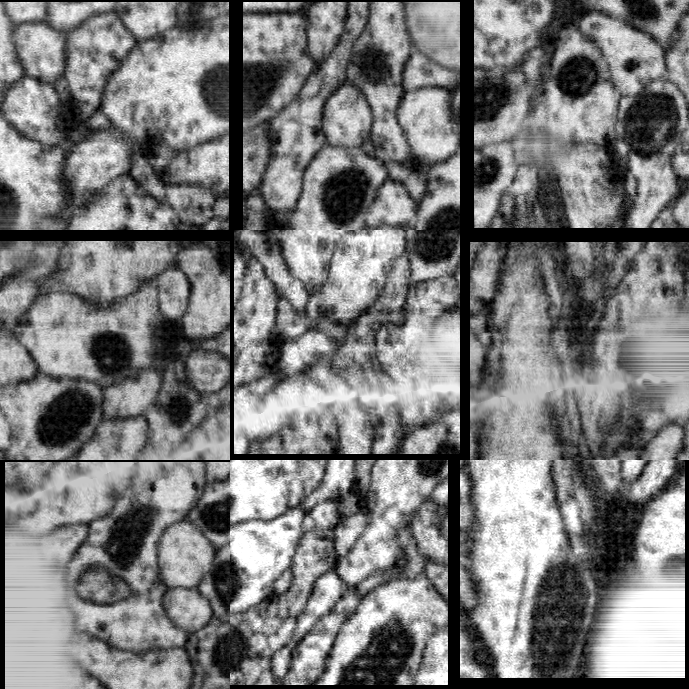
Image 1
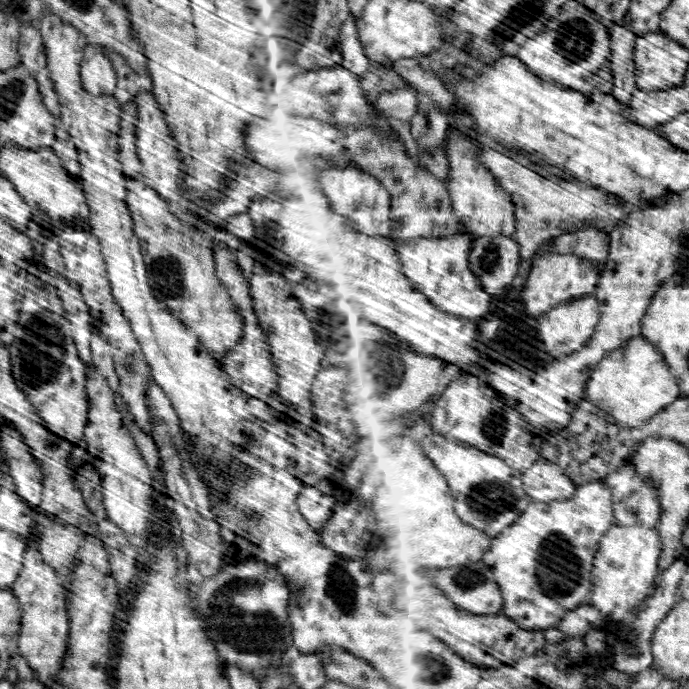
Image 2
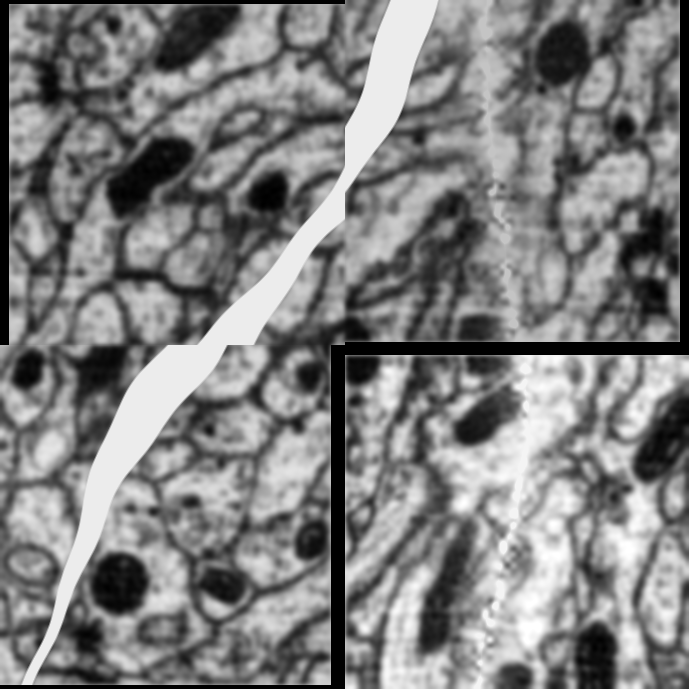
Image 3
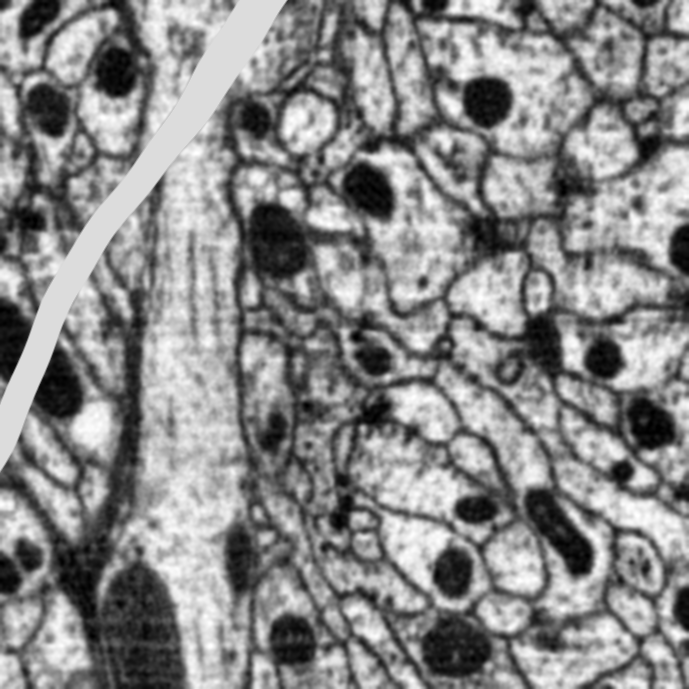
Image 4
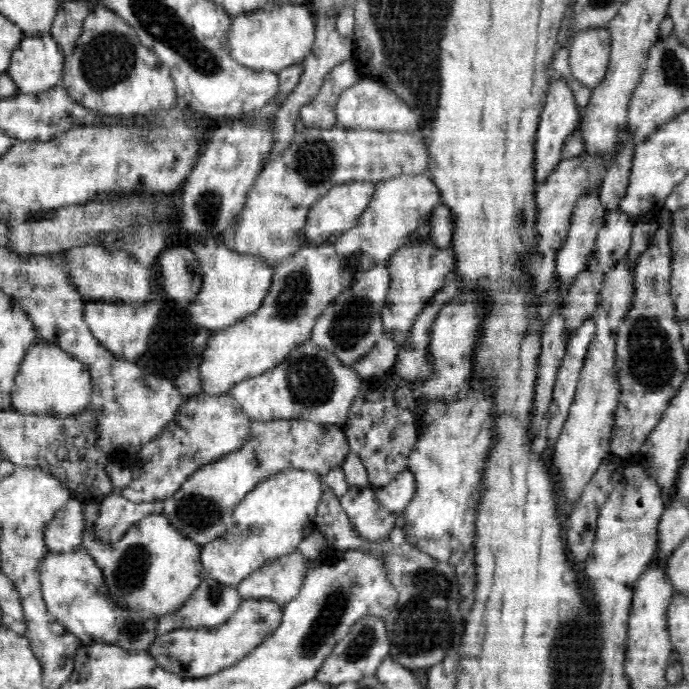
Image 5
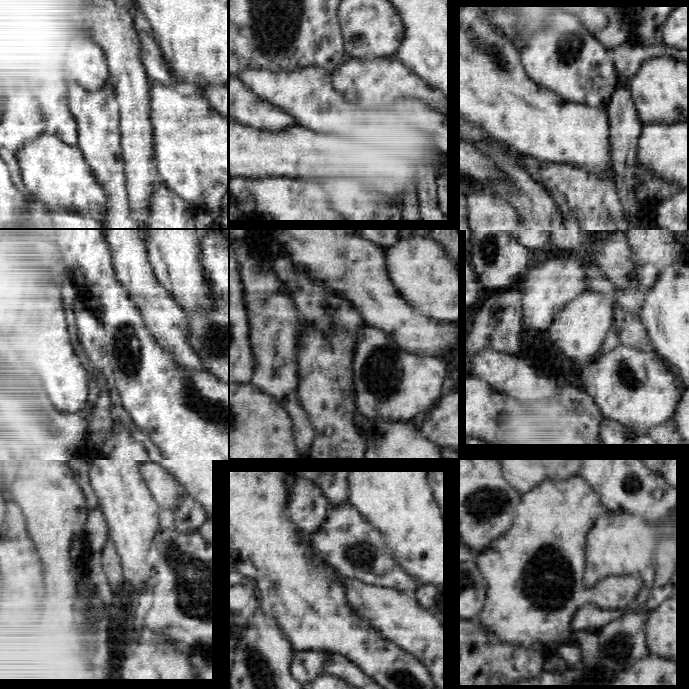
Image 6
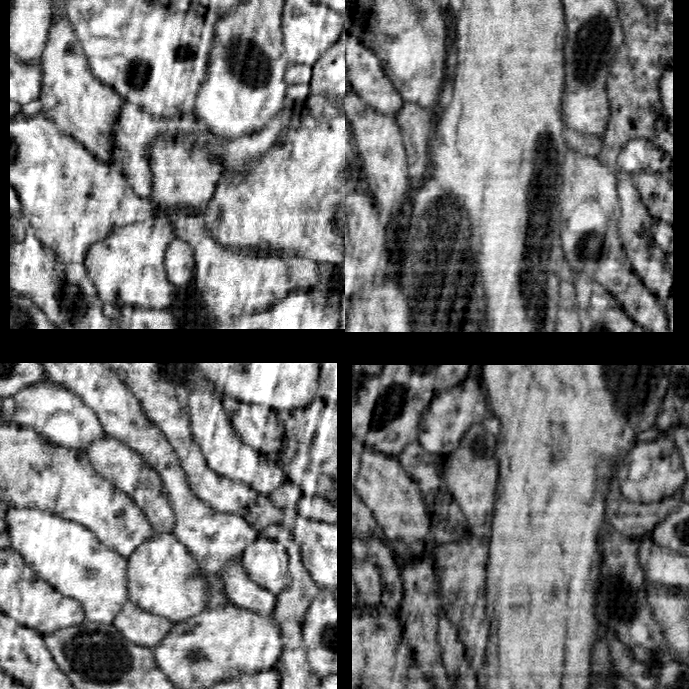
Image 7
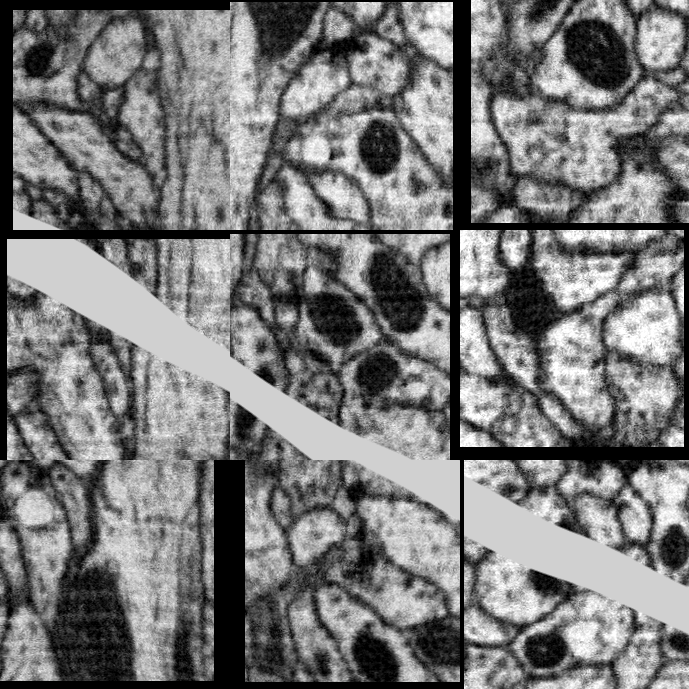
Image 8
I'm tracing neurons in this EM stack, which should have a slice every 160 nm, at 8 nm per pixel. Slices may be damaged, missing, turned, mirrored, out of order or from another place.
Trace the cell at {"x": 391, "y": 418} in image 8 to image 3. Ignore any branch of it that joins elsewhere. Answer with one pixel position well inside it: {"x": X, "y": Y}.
{"x": 204, "y": 505}

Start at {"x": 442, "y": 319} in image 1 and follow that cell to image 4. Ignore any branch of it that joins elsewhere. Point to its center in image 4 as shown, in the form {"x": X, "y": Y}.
{"x": 271, "y": 410}

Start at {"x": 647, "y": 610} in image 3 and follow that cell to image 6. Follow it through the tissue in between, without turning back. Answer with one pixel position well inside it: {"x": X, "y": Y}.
{"x": 21, "y": 569}

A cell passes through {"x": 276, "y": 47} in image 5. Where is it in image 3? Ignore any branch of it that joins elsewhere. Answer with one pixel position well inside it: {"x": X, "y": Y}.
{"x": 307, "y": 21}

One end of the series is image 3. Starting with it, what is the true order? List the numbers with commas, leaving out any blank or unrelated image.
3, 6, 2, 5, 8, 7, 4, 1

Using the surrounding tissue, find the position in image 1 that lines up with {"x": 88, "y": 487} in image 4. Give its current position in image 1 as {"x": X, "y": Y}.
{"x": 603, "y": 468}

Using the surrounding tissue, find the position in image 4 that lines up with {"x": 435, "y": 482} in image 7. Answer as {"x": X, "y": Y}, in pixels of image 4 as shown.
{"x": 69, "y": 108}

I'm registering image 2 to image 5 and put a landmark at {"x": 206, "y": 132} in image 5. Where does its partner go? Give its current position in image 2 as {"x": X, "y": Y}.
{"x": 480, "y": 121}

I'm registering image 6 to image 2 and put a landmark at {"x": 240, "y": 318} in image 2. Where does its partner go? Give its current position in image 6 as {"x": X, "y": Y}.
{"x": 236, "y": 305}

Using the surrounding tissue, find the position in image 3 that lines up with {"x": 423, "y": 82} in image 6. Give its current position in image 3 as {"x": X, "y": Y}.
{"x": 250, "y": 82}

